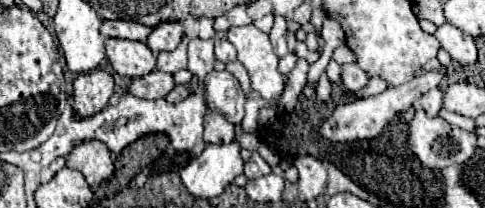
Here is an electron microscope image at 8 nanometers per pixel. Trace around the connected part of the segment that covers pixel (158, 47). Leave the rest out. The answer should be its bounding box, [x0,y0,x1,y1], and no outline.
[146,22,184,54]

